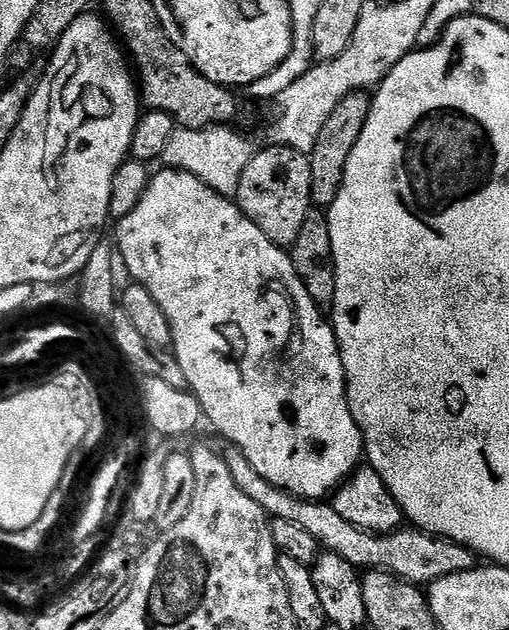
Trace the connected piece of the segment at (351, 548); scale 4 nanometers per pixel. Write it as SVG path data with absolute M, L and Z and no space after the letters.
M227 444L224 456L228 463L228 469L232 471L232 477L236 479L236 485L246 495L260 503L260 507L273 519L284 519L288 523L296 523L304 527L308 535L312 535L319 541L323 550L340 555L348 559L360 571L381 571L391 573L411 581L413 585L428 587L436 579L444 579L444 575L452 575L456 571L468 571L475 568L476 555L468 547L456 543L447 537L441 537L435 533L426 533L422 529L403 527L391 533L373 533L355 527L343 519L334 510L333 504L319 499L310 501L306 497L295 497L286 489L276 487L268 479L264 479L248 463L248 459L234 445Z

